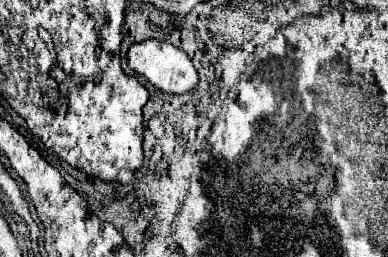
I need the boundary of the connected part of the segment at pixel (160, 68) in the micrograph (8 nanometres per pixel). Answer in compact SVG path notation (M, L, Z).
M147 39L147 41L141 41L141 43L133 43L129 53L127 53L127 61L129 61L129 67L141 75L145 75L145 79L149 83L153 83L157 89L165 91L165 93L189 93L197 81L199 81L199 75L197 75L197 69L193 67L189 55L167 43L167 41L159 41L159 39Z

